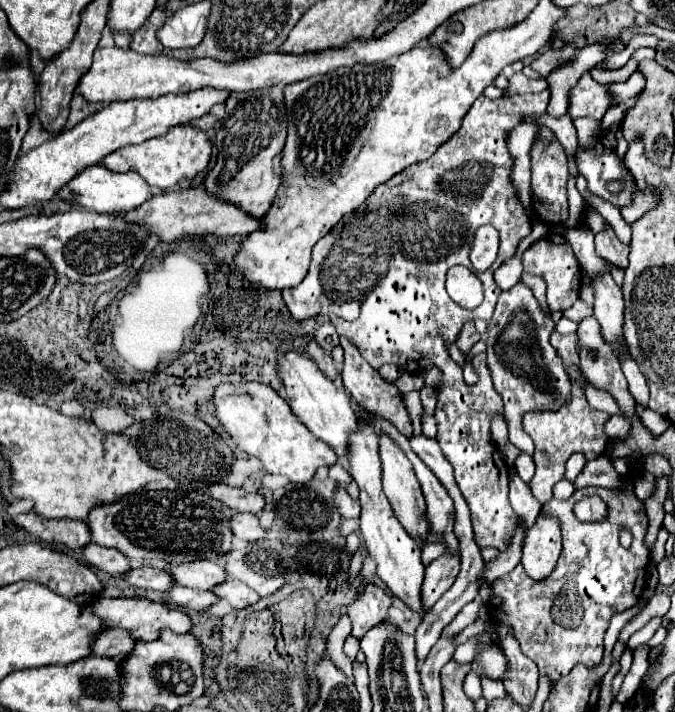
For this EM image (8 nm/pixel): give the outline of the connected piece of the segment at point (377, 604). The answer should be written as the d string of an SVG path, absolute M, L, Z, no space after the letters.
M366 583L358 589L354 601L346 607L350 621L352 621L352 635L362 639L360 635L364 635L370 627L374 627L376 623L388 619L388 607L390 607L390 595L380 589L374 583Z

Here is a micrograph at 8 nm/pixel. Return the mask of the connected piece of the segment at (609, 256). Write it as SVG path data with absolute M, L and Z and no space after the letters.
M610 227L596 233L596 255L610 261L612 265L620 269L628 267L628 251L630 251L630 245L622 243Z

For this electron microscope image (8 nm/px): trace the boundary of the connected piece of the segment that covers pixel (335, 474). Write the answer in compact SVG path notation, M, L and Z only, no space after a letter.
M340 463L331 466L328 473L337 483L345 485L345 487L352 482L352 476L348 472L347 468Z

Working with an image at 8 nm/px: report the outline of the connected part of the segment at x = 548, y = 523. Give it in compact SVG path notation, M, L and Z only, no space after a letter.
M540 515L532 529L526 531L522 565L530 579L544 581L554 571L560 557L560 525L558 519Z

